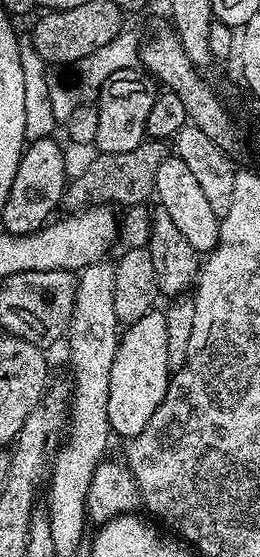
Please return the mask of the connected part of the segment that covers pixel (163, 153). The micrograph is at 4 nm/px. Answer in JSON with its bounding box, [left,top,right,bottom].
[63,141,170,213]

